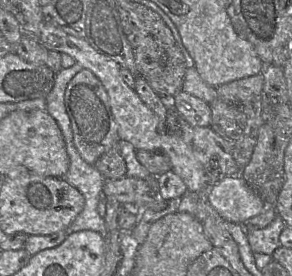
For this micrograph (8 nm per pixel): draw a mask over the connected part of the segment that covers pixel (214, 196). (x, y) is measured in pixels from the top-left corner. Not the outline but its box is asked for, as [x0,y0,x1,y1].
[207,175,267,224]

